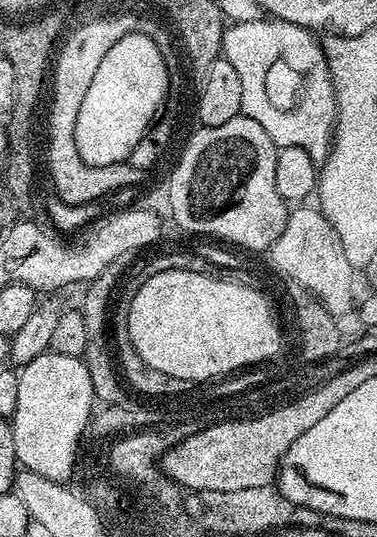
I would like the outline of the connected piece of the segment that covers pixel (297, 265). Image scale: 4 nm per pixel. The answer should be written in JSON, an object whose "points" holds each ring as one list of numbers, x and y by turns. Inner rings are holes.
{"points":[[296,206,291,209,288,213,288,221,286,222,286,226,282,230,282,234,278,234,278,238,273,242,270,255,272,255,272,264,277,268,278,271,281,272,282,275,285,276,285,281,297,284,298,286,302,286,307,290,312,297,319,302,322,306,326,306,326,310,331,316,335,316,337,318,344,318,344,315,347,314,348,311,353,311,354,302,352,306,352,276,354,276,354,269,350,266,350,262,346,258,345,252,342,251,342,242,338,242,338,234,334,230,334,226,330,226,330,222,325,218,323,212,320,211,319,207,312,206,312,208,308,208,309,206]]}

